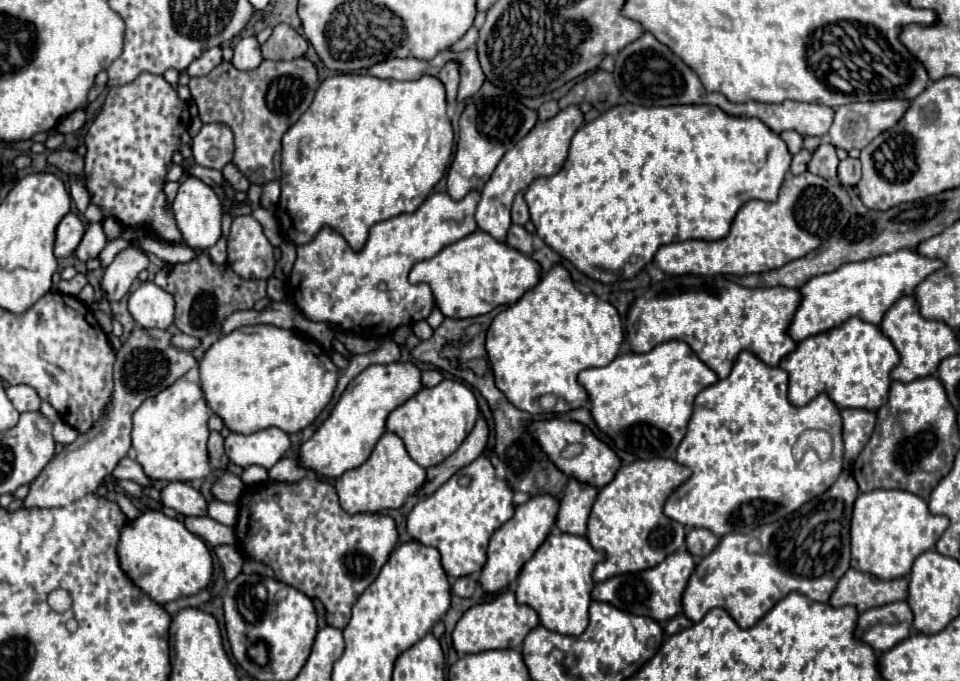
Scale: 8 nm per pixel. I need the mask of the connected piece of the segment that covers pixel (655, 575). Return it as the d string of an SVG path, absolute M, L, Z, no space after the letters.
M677 550L675 554L669 554L659 566L635 572L635 578L633 574L619 574L605 582L595 584L591 596L593 600L607 602L623 612L631 612L635 616L647 616L657 622L667 622L669 618L681 612L681 594L693 570L695 570L693 556L687 550Z

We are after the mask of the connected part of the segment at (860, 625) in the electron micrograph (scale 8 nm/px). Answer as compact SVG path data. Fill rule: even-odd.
M891 602L859 614L855 638L875 648L875 652L887 652L897 642L911 634L913 614L907 602Z

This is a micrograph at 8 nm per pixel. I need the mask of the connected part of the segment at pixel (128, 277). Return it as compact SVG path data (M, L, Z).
M127 248L115 256L115 260L105 268L101 278L103 296L109 302L119 302L131 288L133 280L149 264L147 254L137 248Z

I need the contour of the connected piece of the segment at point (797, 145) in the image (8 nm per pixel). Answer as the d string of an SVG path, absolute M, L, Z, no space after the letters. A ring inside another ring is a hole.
M785 130L785 132L781 132L779 136L785 140L785 144L789 146L789 152L791 152L791 154L797 154L797 152L803 148L803 136L801 136L799 132L795 132L795 130Z

